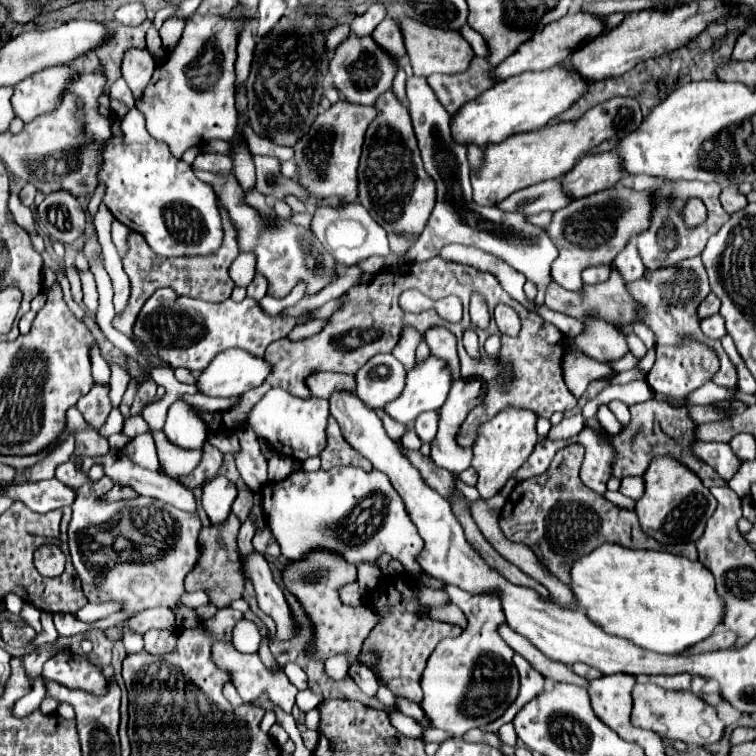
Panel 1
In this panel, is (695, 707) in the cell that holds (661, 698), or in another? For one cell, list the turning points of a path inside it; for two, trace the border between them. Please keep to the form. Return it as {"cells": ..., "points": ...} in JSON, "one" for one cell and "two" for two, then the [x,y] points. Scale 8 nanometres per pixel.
{"cells":"one","points":[[678,703]]}

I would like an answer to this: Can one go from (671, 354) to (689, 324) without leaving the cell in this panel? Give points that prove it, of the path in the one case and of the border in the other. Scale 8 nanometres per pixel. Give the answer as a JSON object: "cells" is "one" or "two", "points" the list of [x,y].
{"cells":"two","points":[[657,344],[675,345],[680,344],[683,338],[692,338],[701,341],[702,343],[705,343],[705,346],[710,346],[717,353],[717,356]]}

